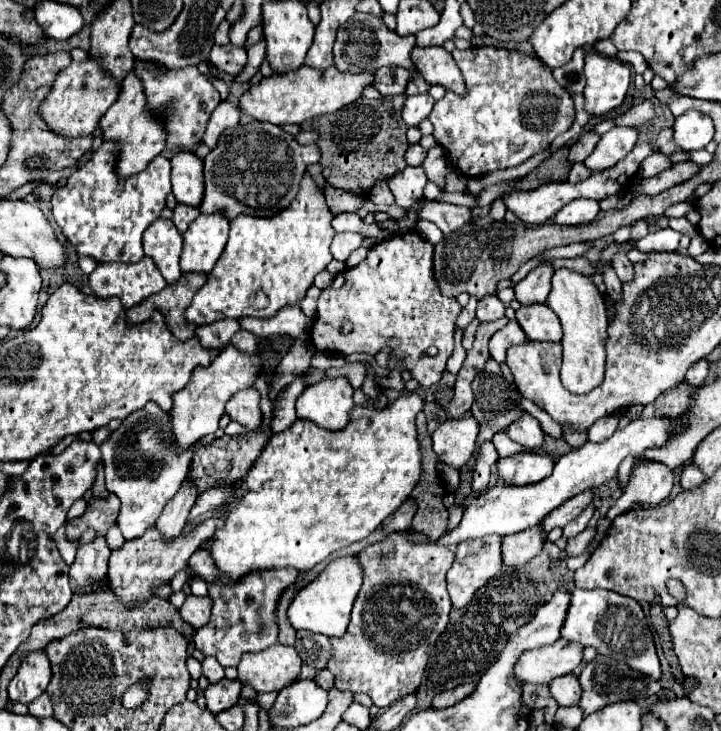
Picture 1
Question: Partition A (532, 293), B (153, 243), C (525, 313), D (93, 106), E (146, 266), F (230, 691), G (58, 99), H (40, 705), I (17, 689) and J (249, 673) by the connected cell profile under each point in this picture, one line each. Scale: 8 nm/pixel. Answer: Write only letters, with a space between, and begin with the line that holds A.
A
B
C
D G
E
F
H
I
J

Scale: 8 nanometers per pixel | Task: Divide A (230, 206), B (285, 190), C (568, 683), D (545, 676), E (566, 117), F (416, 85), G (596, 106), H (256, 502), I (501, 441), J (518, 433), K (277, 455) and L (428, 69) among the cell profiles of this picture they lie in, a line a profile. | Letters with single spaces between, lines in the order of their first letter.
A B
C
D
E
F
G
H K
I
J
L

